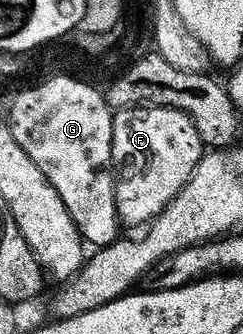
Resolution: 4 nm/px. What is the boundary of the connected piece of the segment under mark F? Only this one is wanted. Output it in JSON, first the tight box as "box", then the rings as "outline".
{"box":[112,107,206,225],"outline":[[[125,107],[112,117],[112,171],[115,175],[116,211],[121,220],[144,225],[154,212],[168,204],[183,189],[194,173],[198,161],[206,153],[206,144],[198,137],[194,121],[173,107]]]}

